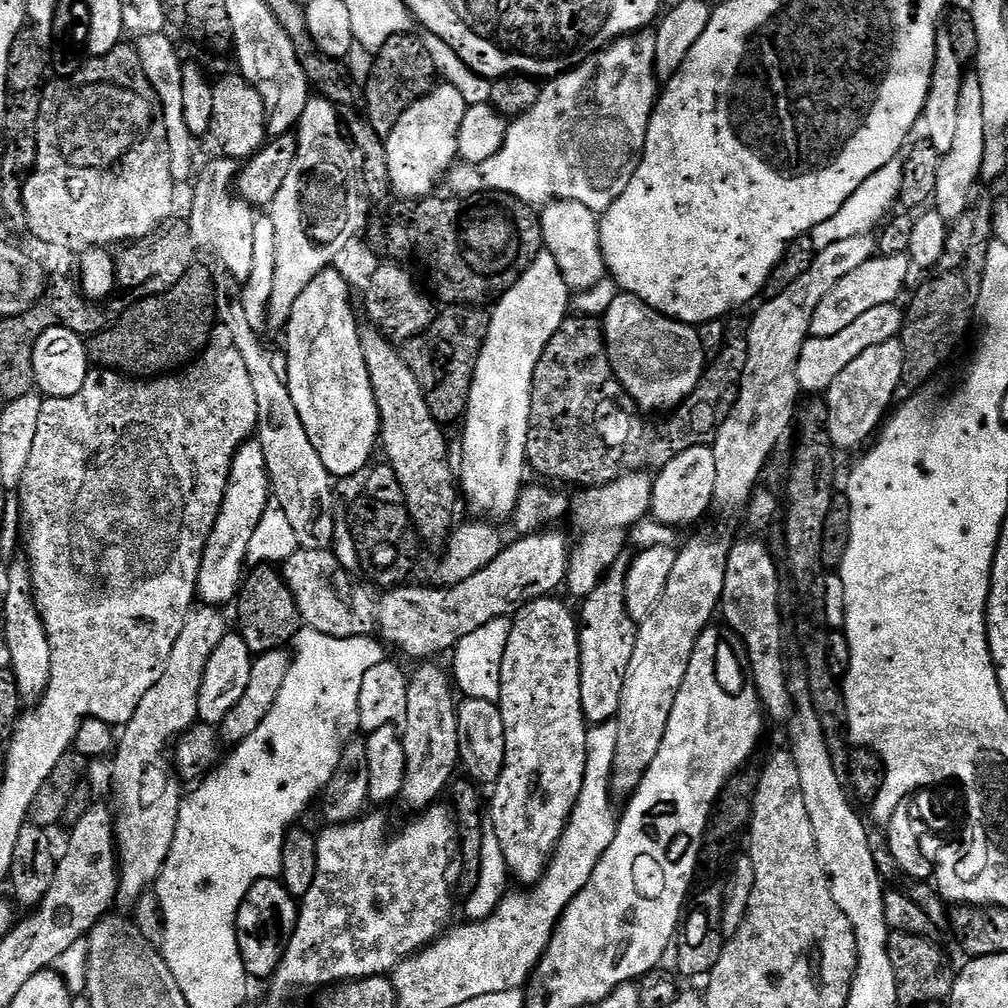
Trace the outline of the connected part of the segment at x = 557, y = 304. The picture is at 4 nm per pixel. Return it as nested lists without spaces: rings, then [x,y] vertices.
[[[547,250],[539,252],[532,265],[526,270],[526,274],[522,274],[522,278],[518,278],[516,285],[505,296],[495,301],[491,309],[486,342],[480,351],[474,370],[474,382],[470,386],[468,411],[462,417],[464,437],[460,440],[460,464],[458,460],[458,484],[462,489],[463,499],[465,496],[469,506],[476,511],[473,513],[481,517],[511,517],[515,513],[520,489],[526,484],[526,479],[524,480],[528,462],[526,434],[530,426],[534,370],[538,366],[538,358],[542,358],[542,350],[546,350],[550,338],[554,338],[554,334],[569,315],[568,287],[562,278],[562,270],[558,270],[558,262],[554,262],[554,258]]]

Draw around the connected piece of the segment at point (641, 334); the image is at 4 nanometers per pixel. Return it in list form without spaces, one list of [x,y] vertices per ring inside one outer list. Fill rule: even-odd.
[[[620,294],[611,303],[602,317],[604,325],[604,345],[610,358],[610,366],[618,382],[630,394],[633,404],[637,404],[645,413],[667,413],[676,409],[698,386],[706,369],[706,353],[700,341],[699,331],[691,324],[672,320],[658,310],[642,302],[637,296]]]

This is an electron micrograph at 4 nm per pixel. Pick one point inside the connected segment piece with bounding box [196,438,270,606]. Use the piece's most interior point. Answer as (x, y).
(223, 568)

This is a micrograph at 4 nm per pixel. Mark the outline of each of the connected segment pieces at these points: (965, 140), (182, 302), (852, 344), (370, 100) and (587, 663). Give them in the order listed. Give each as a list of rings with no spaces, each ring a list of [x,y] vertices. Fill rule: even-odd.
[[[976,74],[965,75],[962,82],[962,91],[958,94],[958,123],[954,137],[954,146],[950,146],[948,152],[943,153],[940,157],[940,165],[938,166],[937,188],[934,197],[935,211],[942,214],[942,218],[949,222],[956,220],[961,214],[967,210],[973,203],[972,191],[976,188],[976,179],[985,171],[985,152],[987,150],[990,139],[990,130],[986,126],[986,118],[984,117],[984,95],[982,94],[982,82],[980,76]]]
[[[201,262],[193,263],[192,268],[186,270],[186,274],[182,274],[182,278],[178,278],[178,282],[174,282],[174,286],[170,286],[170,290],[166,290],[157,296],[147,296],[145,300],[137,300],[129,303],[127,307],[121,311],[125,311],[121,316],[117,315],[108,327],[87,341],[89,361],[91,361],[93,365],[102,368],[111,368],[113,372],[121,373],[129,378],[159,378],[165,374],[175,373],[177,370],[183,369],[189,362],[195,360],[196,357],[208,347],[208,342],[212,339],[212,333],[218,324],[215,308],[215,290],[218,287],[218,281],[212,277],[211,270],[208,269],[206,265],[200,263]]]
[[[893,302],[874,306],[874,310],[866,310],[855,322],[850,322],[850,326],[834,334],[830,338],[818,338],[812,336],[802,346],[802,354],[798,358],[796,367],[796,378],[801,393],[804,394],[824,394],[834,382],[834,378],[846,366],[850,360],[858,358],[858,354],[866,354],[870,346],[882,346],[882,342],[890,342],[899,337],[904,329],[905,309],[899,303]]]
[[[416,34],[391,36],[375,53],[372,73],[368,76],[368,88],[363,89],[364,101],[368,107],[368,121],[376,133],[387,138],[390,130],[402,118],[402,114],[416,100],[437,87],[438,60],[431,47],[427,48]]]
[[[623,595],[608,596],[604,600],[604,613],[596,612],[592,602],[585,603],[584,609],[578,612],[580,630],[580,689],[582,690],[582,710],[589,725],[606,724],[616,719],[622,698],[622,682],[626,682],[626,666],[630,666],[630,654],[634,654],[637,621],[628,617],[624,608]]]

